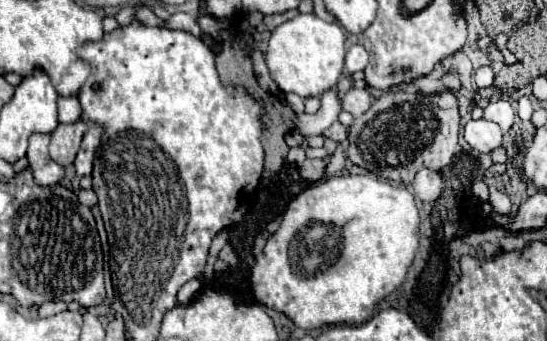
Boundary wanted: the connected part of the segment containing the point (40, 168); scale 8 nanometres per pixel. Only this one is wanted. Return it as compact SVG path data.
M32 134L28 146L28 162L38 186L56 186L64 180L64 168L56 164L48 154L50 136L48 134Z

